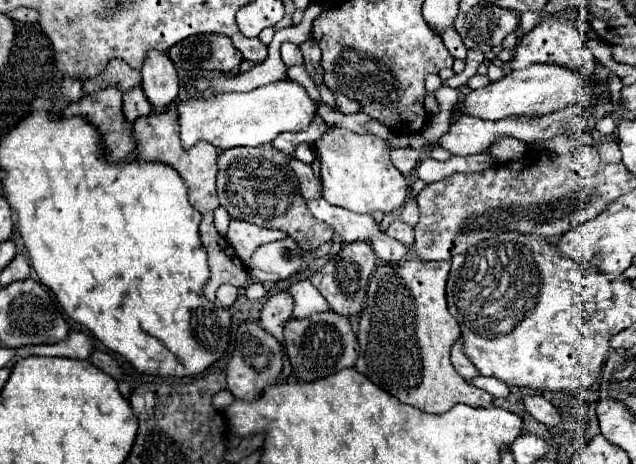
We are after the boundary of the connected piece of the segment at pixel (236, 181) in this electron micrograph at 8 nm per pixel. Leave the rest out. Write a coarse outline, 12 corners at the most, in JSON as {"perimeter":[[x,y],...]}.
{"perimeter":[[272,143],[218,157],[232,219],[284,229],[304,251],[334,231],[306,209]]}

